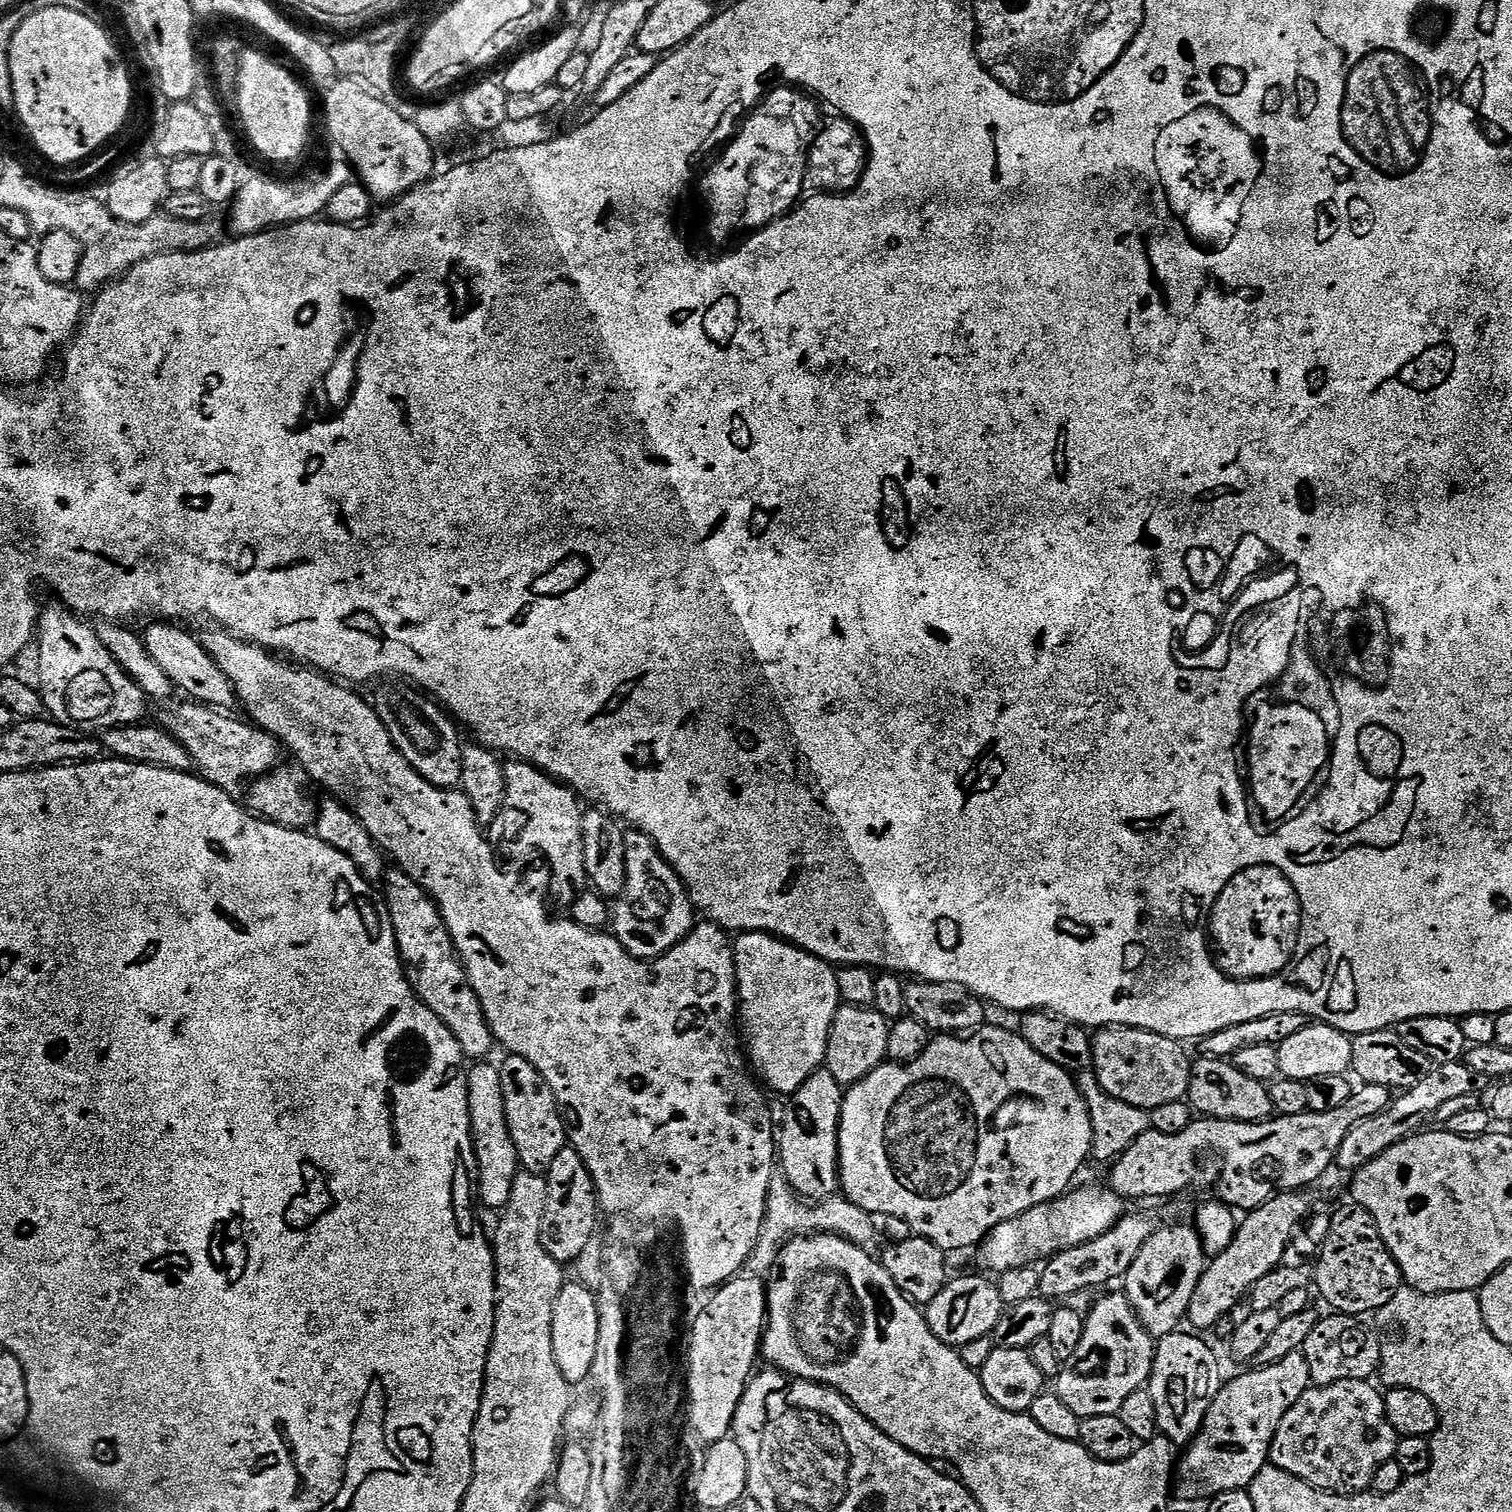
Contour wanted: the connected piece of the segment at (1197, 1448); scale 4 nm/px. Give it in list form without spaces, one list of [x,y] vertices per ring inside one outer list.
[[[1303,1351],[1286,1354],[1273,1364],[1253,1367],[1253,1372],[1244,1372],[1232,1381],[1225,1383],[1211,1399],[1200,1431],[1193,1437],[1191,1444],[1183,1449],[1184,1457],[1179,1457],[1174,1468],[1174,1492],[1184,1500],[1201,1500],[1207,1502],[1212,1497],[1222,1494],[1226,1490],[1247,1489],[1253,1478],[1269,1463],[1268,1451],[1272,1445],[1274,1434],[1278,1430],[1278,1422],[1302,1398],[1302,1394],[1312,1384],[1310,1366],[1306,1366]]]

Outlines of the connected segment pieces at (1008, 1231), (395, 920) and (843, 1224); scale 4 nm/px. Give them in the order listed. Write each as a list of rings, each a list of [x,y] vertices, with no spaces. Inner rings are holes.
[[[1088,1184],[1085,1188],[1076,1186],[1048,1204],[1039,1204],[1020,1216],[995,1224],[979,1241],[975,1249],[976,1260],[992,1274],[1027,1268],[1062,1250],[1093,1240],[1119,1222],[1125,1212],[1125,1201],[1111,1187],[1104,1185],[1103,1188],[1100,1184]]]
[[[399,870],[390,872],[387,873],[389,876],[386,916],[392,925],[392,933],[396,935],[396,949],[400,952],[400,963],[404,965],[404,974],[408,978],[408,984],[416,991],[417,998],[430,1010],[434,1010],[438,1018],[442,1018],[450,1034],[454,1034],[454,1039],[460,1047],[460,1053],[469,1061],[483,1061],[487,1057],[484,1055],[494,1048],[494,1037],[474,990],[466,982],[464,965],[456,955],[456,947],[452,945],[452,939],[444,926],[444,919],[440,917],[440,909],[432,903],[431,896],[423,892],[404,872]]]
[[[776,1188],[769,1191],[765,1202],[764,1218],[759,1228],[756,1243],[752,1247],[743,1264],[745,1273],[762,1278],[778,1262],[777,1252],[783,1242],[794,1235],[823,1234],[842,1237],[851,1244],[861,1246],[876,1235],[876,1222],[871,1213],[862,1210],[856,1204],[849,1202],[847,1197],[837,1194],[813,1204],[801,1202],[789,1189]]]

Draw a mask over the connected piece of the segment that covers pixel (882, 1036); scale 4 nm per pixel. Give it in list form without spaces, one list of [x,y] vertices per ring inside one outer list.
[[[841,1003],[834,1014],[828,1031],[828,1045],[824,1055],[823,1067],[841,1086],[857,1084],[866,1074],[874,1071],[879,1064],[888,1060],[886,1038],[890,1020],[873,1006],[863,1008],[853,1004]]]

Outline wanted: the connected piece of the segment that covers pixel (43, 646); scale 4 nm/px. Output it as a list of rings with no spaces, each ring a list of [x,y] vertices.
[[[59,602],[48,604],[45,608],[43,605],[36,618],[34,640],[37,645],[40,643],[40,653],[36,656],[36,668],[40,671],[38,691],[44,701],[45,713],[57,724],[81,730],[93,730],[92,728],[103,730],[125,728],[131,724],[139,724],[145,719],[144,691],[124,673],[122,666],[118,666],[118,662],[114,662],[110,650],[106,650],[106,646],[98,642],[95,627],[81,619],[72,609]]]

